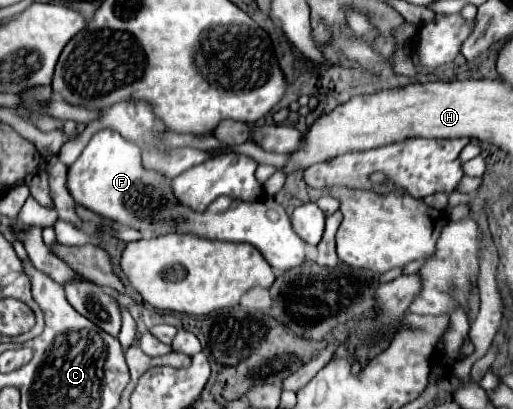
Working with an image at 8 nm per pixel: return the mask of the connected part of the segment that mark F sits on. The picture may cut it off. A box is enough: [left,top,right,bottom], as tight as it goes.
[68,128,306,270]

